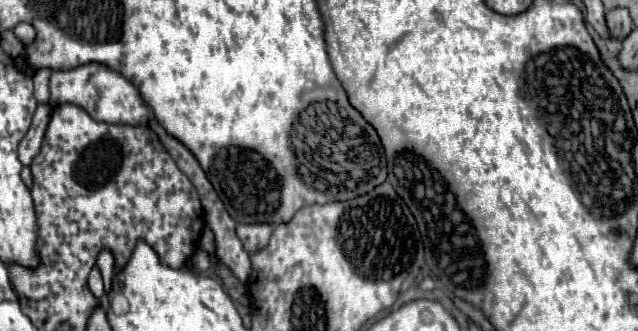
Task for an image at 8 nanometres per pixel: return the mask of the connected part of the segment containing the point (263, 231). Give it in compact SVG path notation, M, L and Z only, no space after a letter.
M240 224L236 228L236 234L244 246L244 250L248 254L256 254L258 250L262 250L272 234L272 228L268 224Z

